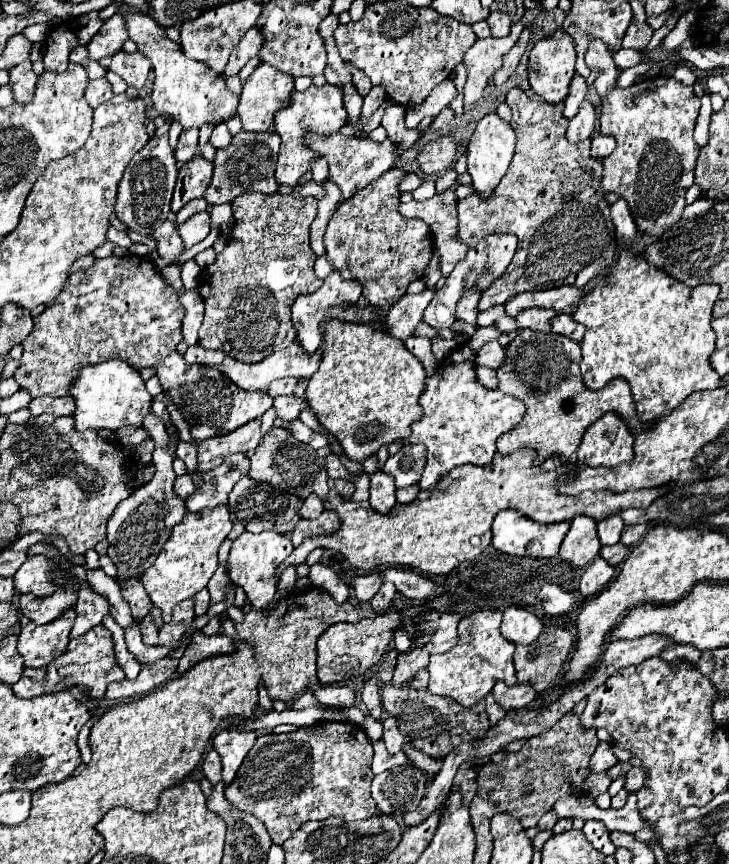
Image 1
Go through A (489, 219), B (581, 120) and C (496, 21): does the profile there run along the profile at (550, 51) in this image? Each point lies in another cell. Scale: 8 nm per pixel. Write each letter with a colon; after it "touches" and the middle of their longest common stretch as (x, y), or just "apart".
A: touches (550, 101)
B: apart
C: apart

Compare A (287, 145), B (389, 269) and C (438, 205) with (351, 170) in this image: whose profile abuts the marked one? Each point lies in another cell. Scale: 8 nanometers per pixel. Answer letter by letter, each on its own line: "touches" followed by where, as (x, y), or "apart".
A: touches (318, 136)
B: touches (366, 184)
C: apart

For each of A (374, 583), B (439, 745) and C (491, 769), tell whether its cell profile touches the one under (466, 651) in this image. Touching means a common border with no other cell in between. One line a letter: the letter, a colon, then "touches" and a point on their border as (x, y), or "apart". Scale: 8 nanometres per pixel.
A: apart
B: touches (446, 695)
C: apart

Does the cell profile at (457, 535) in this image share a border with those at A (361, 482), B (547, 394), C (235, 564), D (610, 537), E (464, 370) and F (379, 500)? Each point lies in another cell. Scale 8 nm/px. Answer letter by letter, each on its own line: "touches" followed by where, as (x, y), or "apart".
A: touches (357, 501)
B: touches (536, 455)
C: touches (281, 562)
D: touches (607, 517)
E: touches (456, 467)
F: touches (378, 511)

